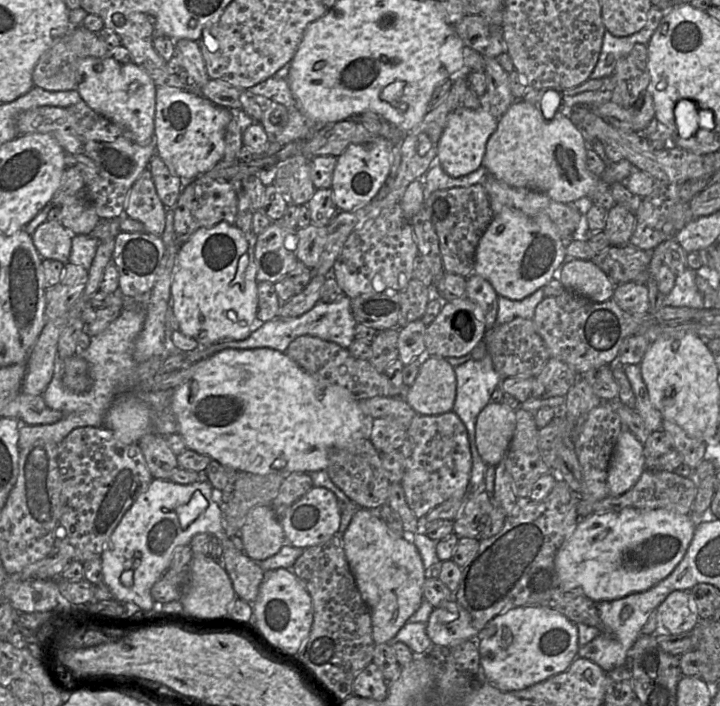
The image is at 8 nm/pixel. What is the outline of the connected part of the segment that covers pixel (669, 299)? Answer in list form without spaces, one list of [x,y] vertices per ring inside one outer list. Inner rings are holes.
[[[690,268],[677,275],[673,289],[664,297],[664,306],[703,309],[704,300],[697,288],[696,276],[697,271]]]

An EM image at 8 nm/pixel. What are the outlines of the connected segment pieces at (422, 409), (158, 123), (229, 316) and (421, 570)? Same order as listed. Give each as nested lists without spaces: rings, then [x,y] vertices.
[[[431,356],[422,363],[404,399],[420,415],[435,416],[452,411],[457,391],[455,368],[445,358]]]
[[[157,86],[154,118],[154,144],[172,175],[184,182],[212,169],[225,153],[225,136],[232,111],[187,90]]]
[[[221,221],[211,228],[199,228],[181,245],[172,277],[170,308],[179,323],[178,331],[195,339],[199,346],[208,346],[222,339],[246,339],[253,332],[257,318],[256,272],[254,247],[236,225]]]
[[[359,508],[354,513],[342,539],[343,549],[356,587],[369,608],[374,643],[375,645],[390,643],[424,600],[423,585],[426,579],[426,570],[421,555],[414,543],[395,535],[386,526],[379,518],[379,508]]]

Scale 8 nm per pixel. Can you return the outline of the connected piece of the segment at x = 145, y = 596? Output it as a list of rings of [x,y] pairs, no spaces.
[[[154,478],[126,511],[109,537],[101,554],[103,582],[119,602],[133,602],[142,610],[151,610],[151,588],[169,568],[178,546],[190,545],[192,538],[209,532],[219,539],[223,534],[223,513],[214,501],[213,487],[207,479],[178,484]]]

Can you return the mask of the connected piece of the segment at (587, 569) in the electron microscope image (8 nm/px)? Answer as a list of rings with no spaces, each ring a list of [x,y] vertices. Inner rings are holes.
[[[623,508],[580,519],[554,558],[558,588],[581,591],[594,603],[646,591],[669,576],[681,562],[696,526],[690,514],[666,509]]]

